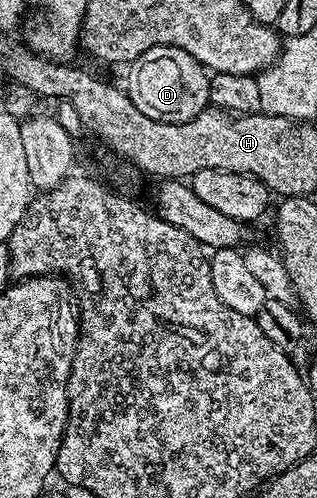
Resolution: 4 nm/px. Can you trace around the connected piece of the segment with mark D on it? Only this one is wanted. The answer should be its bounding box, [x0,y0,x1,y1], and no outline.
[124,47,211,123]

